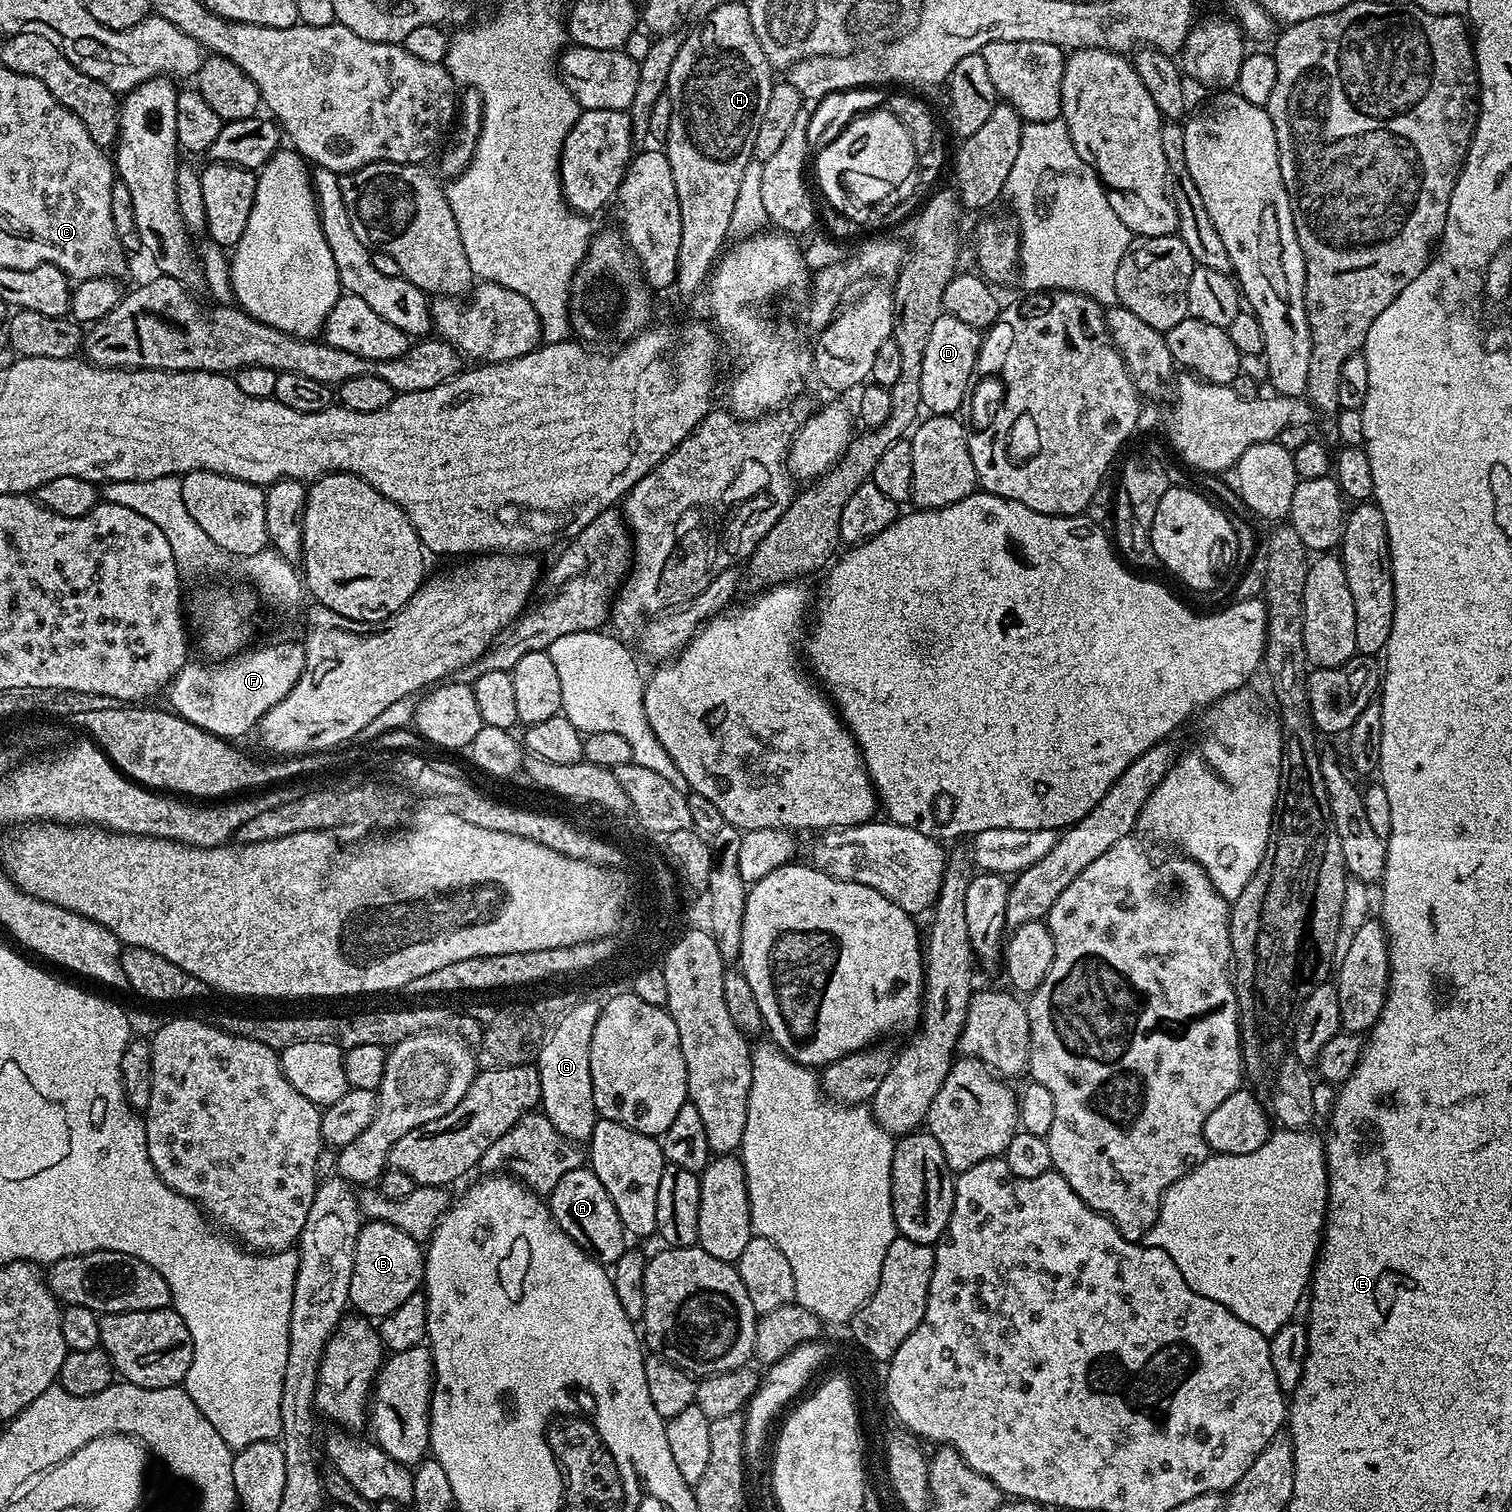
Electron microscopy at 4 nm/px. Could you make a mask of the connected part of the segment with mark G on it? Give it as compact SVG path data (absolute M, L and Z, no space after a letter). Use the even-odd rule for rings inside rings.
M581 999L552 1027L548 1041L540 1047L539 1057L534 1064L540 1075L540 1104L544 1117L554 1126L554 1130L558 1130L558 1134L573 1142L591 1141L598 1119L594 1106L594 1086L590 1078L590 1038L594 1038L594 1026L601 1007L599 999Z

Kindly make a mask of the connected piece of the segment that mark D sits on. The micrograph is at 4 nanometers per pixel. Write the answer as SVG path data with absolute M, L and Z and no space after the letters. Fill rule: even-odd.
M941 314L934 322L922 359L921 402L931 415L951 416L959 413L963 404L965 407L966 397L973 383L972 371L980 352L981 339L981 333L977 329L966 326L966 322L958 322L958 318L953 316Z

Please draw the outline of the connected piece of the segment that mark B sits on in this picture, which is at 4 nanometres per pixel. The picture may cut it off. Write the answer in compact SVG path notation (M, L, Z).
M368 1220L361 1227L354 1250L354 1270L350 1274L350 1294L348 1295L349 1305L365 1318L383 1318L398 1310L398 1306L402 1306L402 1302L406 1302L410 1294L421 1291L424 1282L424 1253L425 1249L418 1241L410 1238L410 1234L398 1230L398 1226L390 1226L390 1222L381 1220Z

